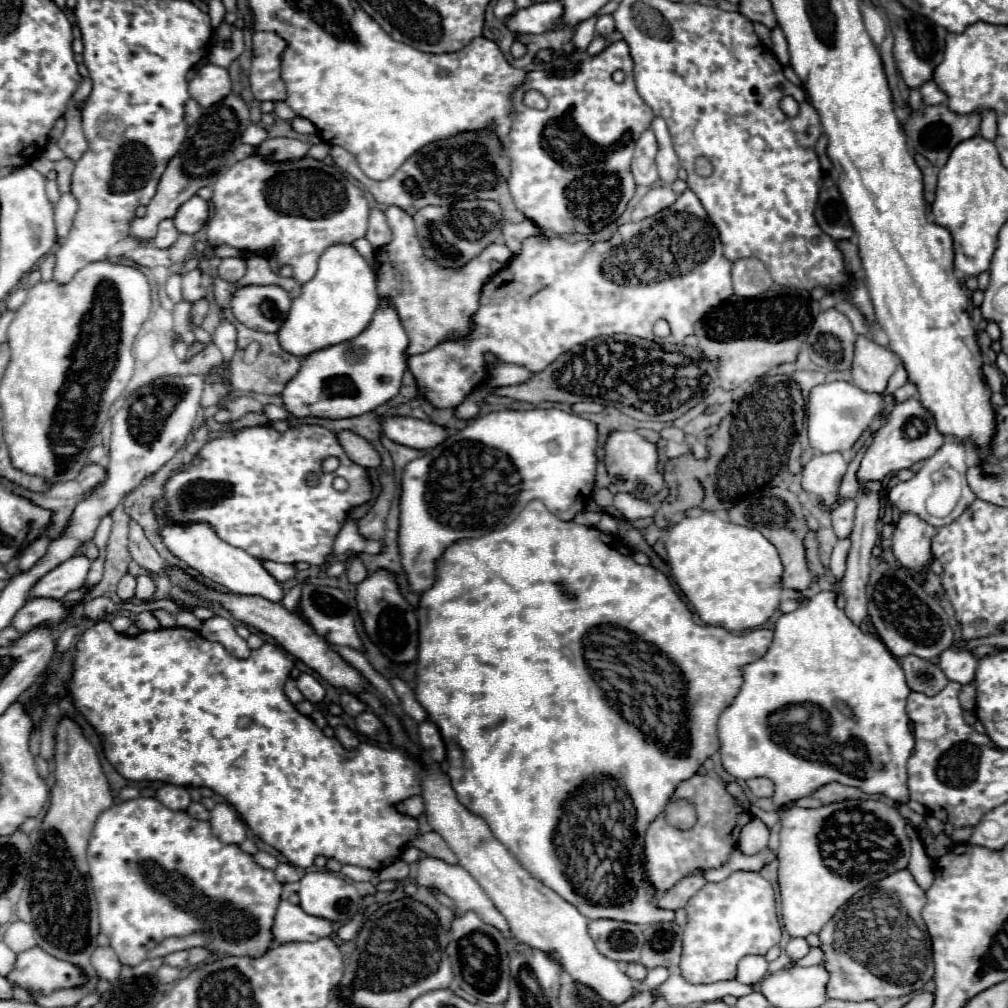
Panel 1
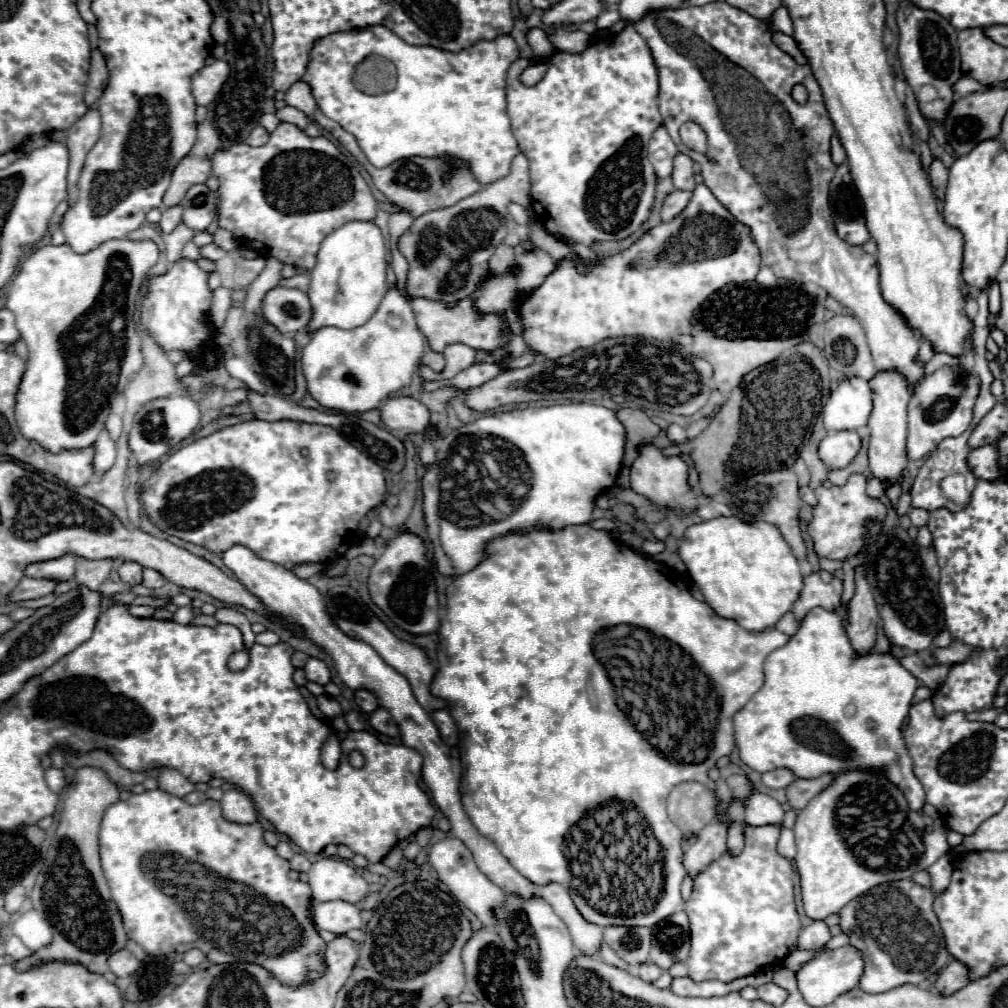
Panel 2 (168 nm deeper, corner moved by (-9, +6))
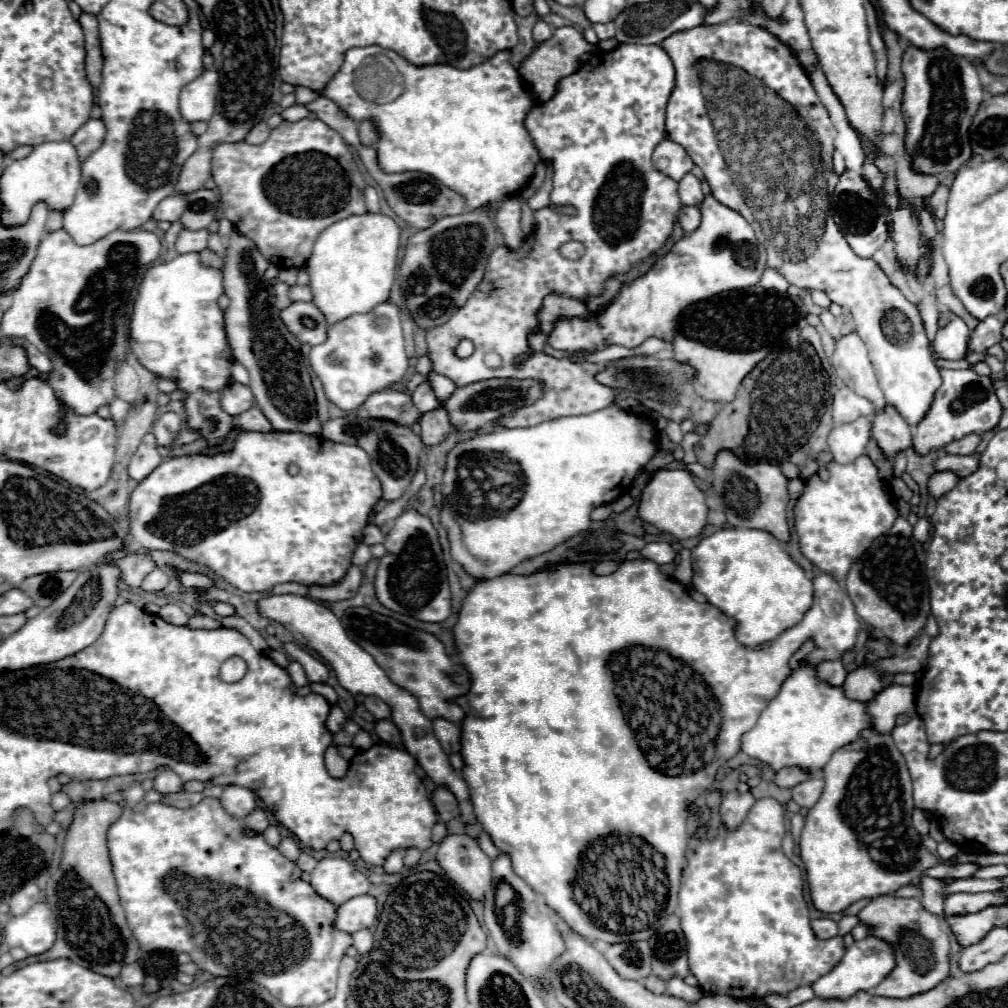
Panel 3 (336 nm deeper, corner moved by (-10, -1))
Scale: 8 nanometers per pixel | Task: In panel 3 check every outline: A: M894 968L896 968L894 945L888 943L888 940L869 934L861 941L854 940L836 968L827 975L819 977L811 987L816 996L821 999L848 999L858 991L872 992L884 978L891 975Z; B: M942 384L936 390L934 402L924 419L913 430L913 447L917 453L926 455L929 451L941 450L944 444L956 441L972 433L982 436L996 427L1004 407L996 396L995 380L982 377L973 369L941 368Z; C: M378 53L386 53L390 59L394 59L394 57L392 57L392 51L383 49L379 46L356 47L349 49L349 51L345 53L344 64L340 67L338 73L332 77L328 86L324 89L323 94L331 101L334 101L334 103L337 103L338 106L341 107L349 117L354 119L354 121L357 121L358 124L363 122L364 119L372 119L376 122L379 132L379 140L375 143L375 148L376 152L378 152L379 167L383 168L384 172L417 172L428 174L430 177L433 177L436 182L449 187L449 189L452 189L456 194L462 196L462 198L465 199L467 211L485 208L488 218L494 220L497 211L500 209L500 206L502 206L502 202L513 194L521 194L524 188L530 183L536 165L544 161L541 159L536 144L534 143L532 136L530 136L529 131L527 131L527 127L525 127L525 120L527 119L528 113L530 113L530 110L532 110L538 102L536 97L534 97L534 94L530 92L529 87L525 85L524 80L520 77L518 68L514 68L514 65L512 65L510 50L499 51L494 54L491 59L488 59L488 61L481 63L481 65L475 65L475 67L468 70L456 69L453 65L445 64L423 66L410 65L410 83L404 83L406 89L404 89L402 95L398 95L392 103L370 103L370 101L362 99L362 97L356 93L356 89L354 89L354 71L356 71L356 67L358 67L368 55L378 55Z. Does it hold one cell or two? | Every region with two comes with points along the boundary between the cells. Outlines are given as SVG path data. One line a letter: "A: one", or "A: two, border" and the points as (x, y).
A: one
B: one
C: one

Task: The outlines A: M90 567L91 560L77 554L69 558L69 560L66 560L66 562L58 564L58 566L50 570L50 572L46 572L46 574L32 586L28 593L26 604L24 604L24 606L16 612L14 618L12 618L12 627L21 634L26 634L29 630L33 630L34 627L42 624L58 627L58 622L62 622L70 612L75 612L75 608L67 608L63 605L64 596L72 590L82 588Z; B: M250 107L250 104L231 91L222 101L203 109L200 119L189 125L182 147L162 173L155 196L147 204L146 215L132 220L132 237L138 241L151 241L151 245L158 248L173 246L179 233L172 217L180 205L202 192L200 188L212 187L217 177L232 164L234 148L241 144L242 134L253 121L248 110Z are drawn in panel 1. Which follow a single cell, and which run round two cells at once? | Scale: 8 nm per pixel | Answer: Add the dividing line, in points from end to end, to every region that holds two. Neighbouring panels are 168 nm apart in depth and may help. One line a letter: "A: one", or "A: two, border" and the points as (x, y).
A: two, border (27, 601), (33, 597), (53, 597), (62, 601)
B: two, border (171, 218), (165, 218), (157, 226), (152, 240)

